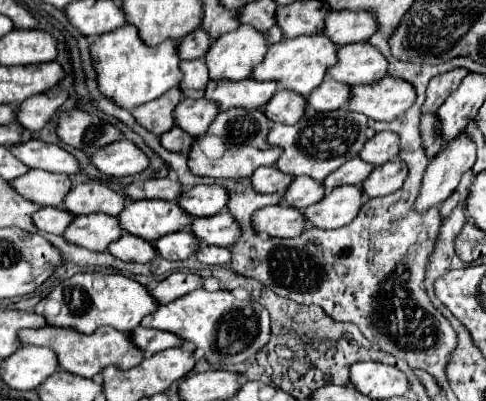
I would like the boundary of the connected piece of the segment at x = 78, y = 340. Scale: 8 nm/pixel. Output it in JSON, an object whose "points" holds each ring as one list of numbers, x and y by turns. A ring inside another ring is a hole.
{"points":[[46,325,42,329,24,329,20,331,18,339,22,345,40,345,40,347,52,349,56,353,58,365,64,371,80,375,80,377,90,377,90,379,94,379,94,375,98,375,106,365,114,365,118,369,130,369,144,359,144,353,132,345,128,333,116,331,112,327,100,327,92,335,80,335,78,331,72,331,72,329,68,331,68,329]]}

